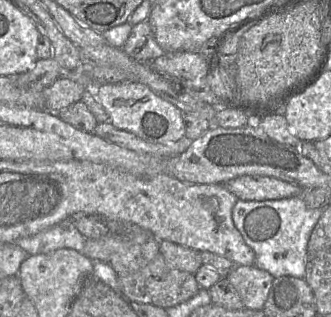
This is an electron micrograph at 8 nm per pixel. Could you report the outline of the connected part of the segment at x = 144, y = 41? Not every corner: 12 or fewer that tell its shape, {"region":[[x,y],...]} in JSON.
{"region":[[148,21],[132,26],[120,49],[138,61],[166,54]]}

